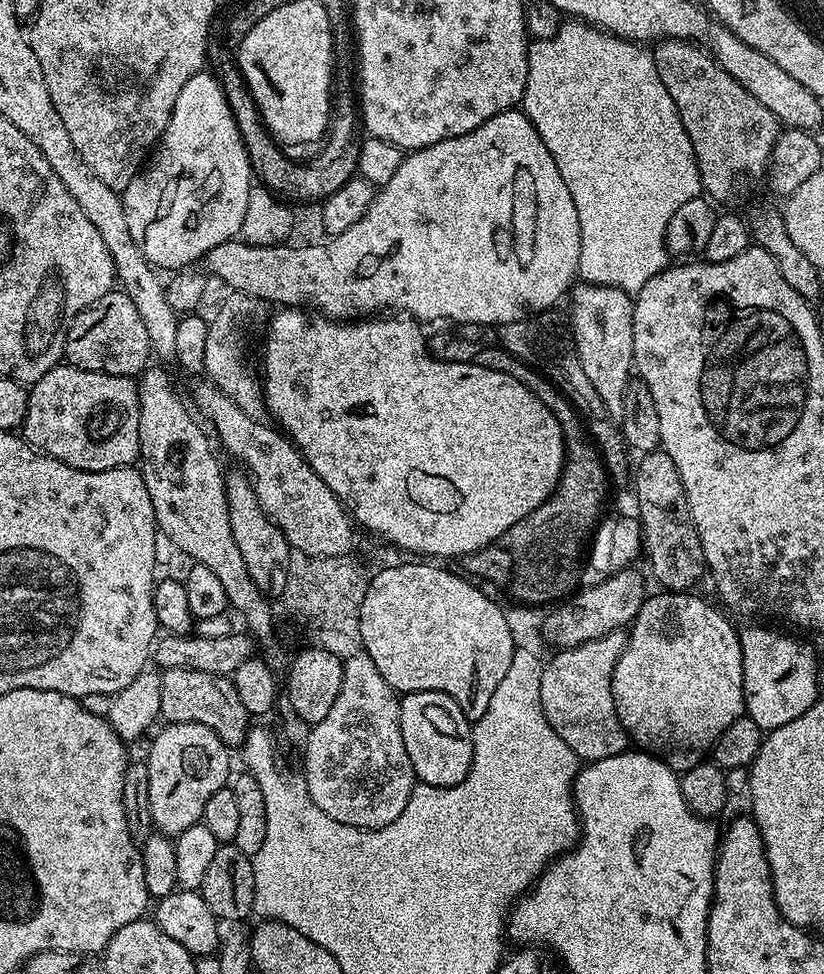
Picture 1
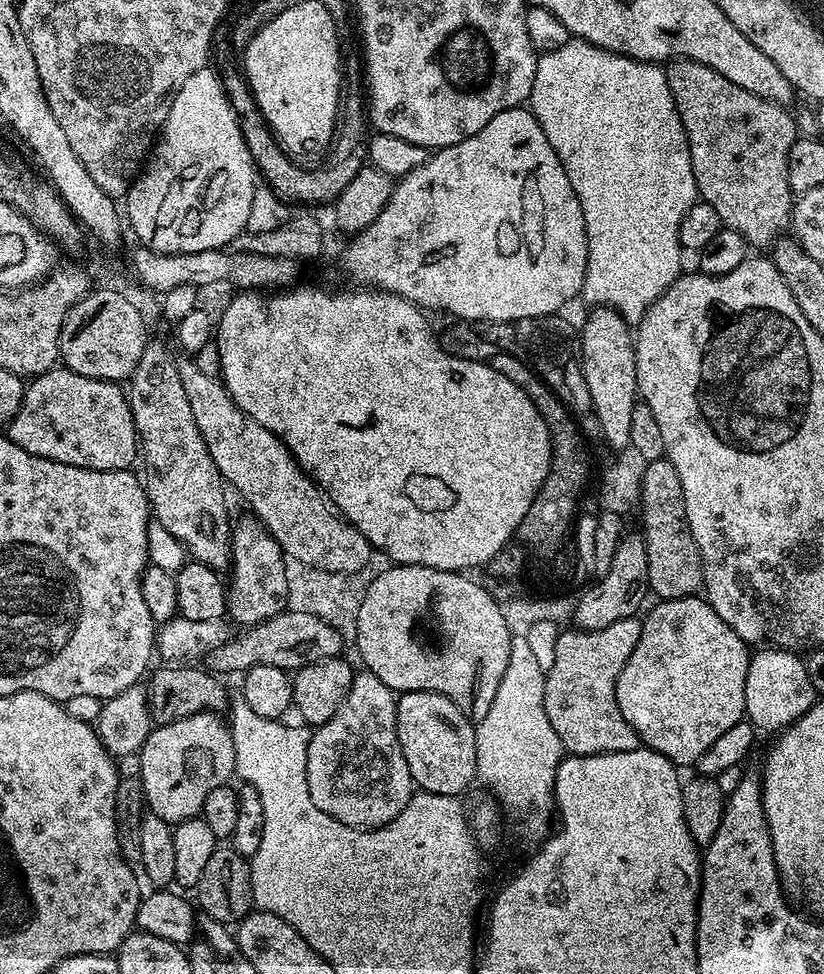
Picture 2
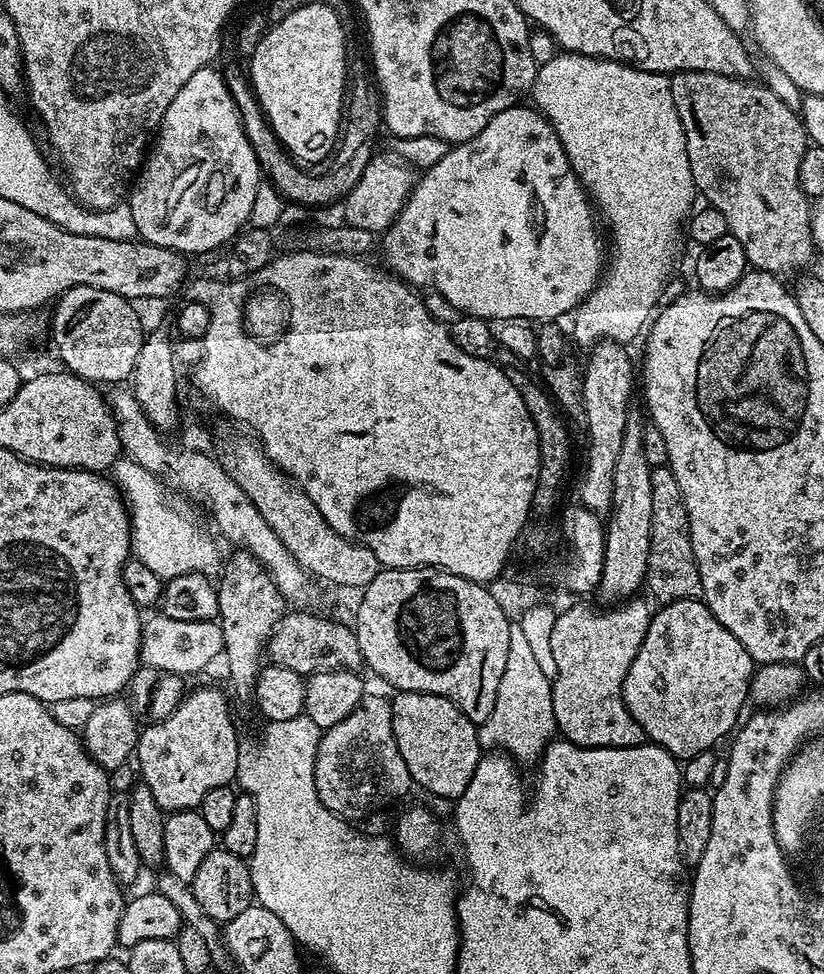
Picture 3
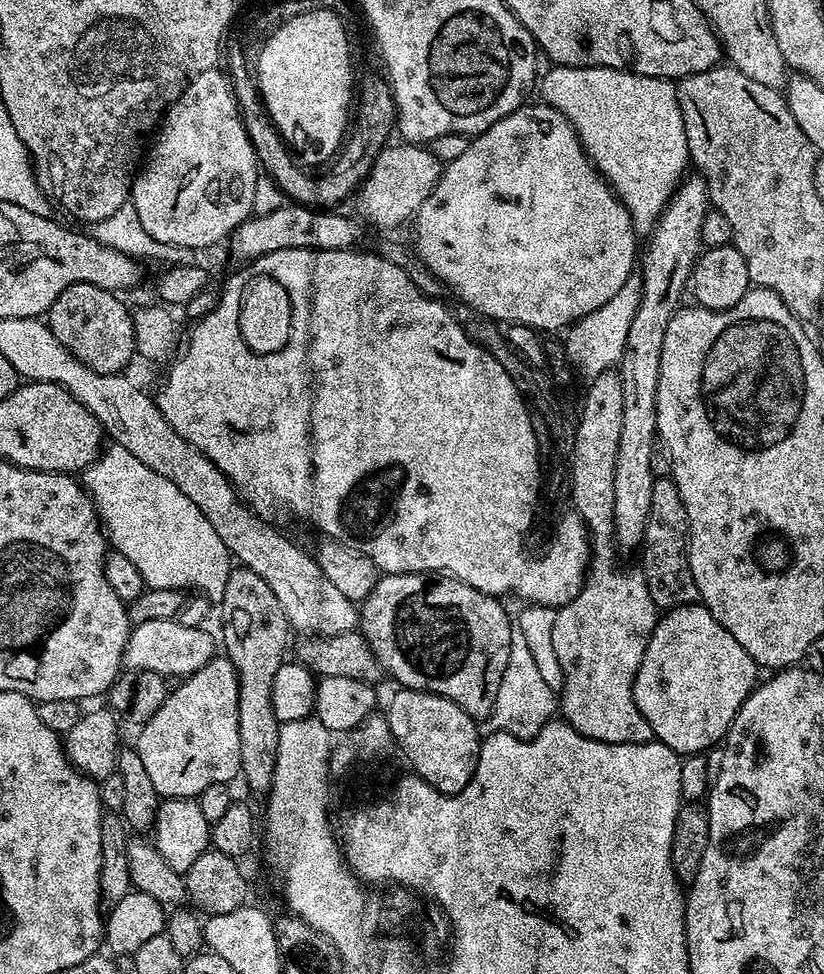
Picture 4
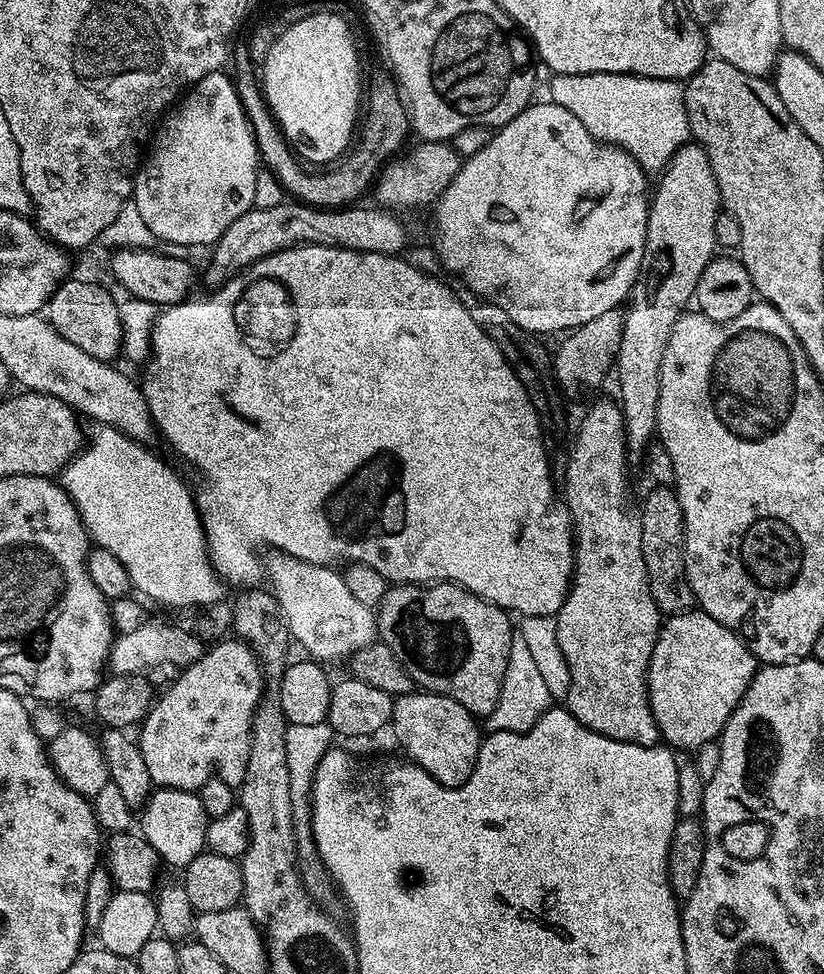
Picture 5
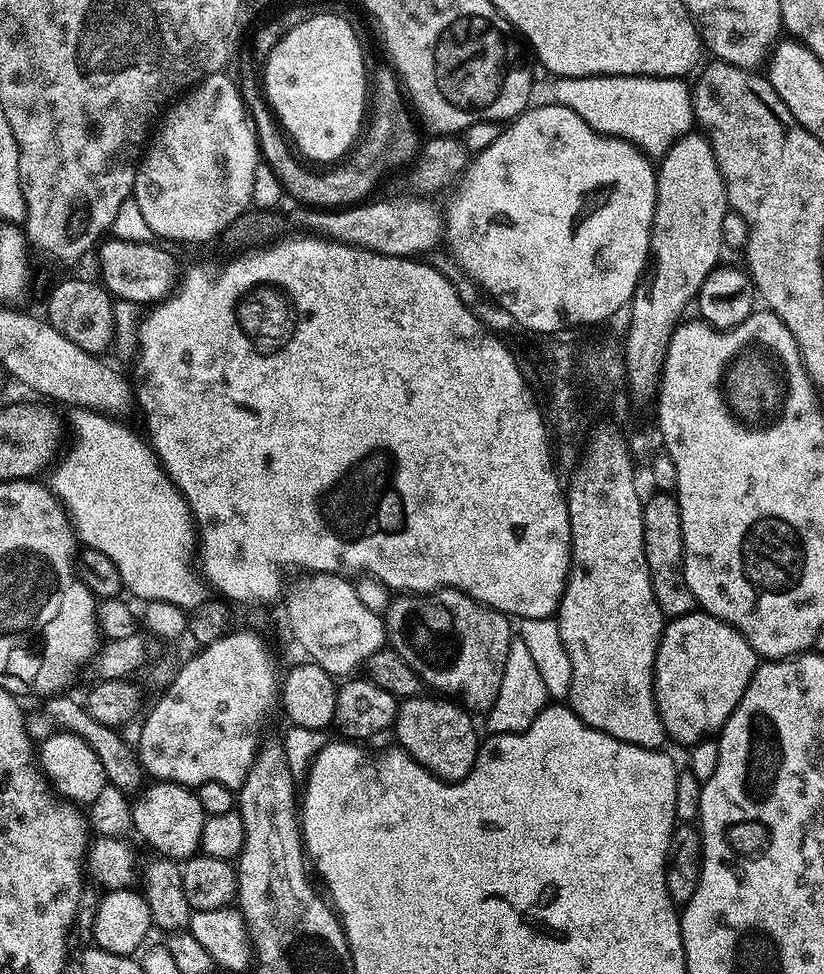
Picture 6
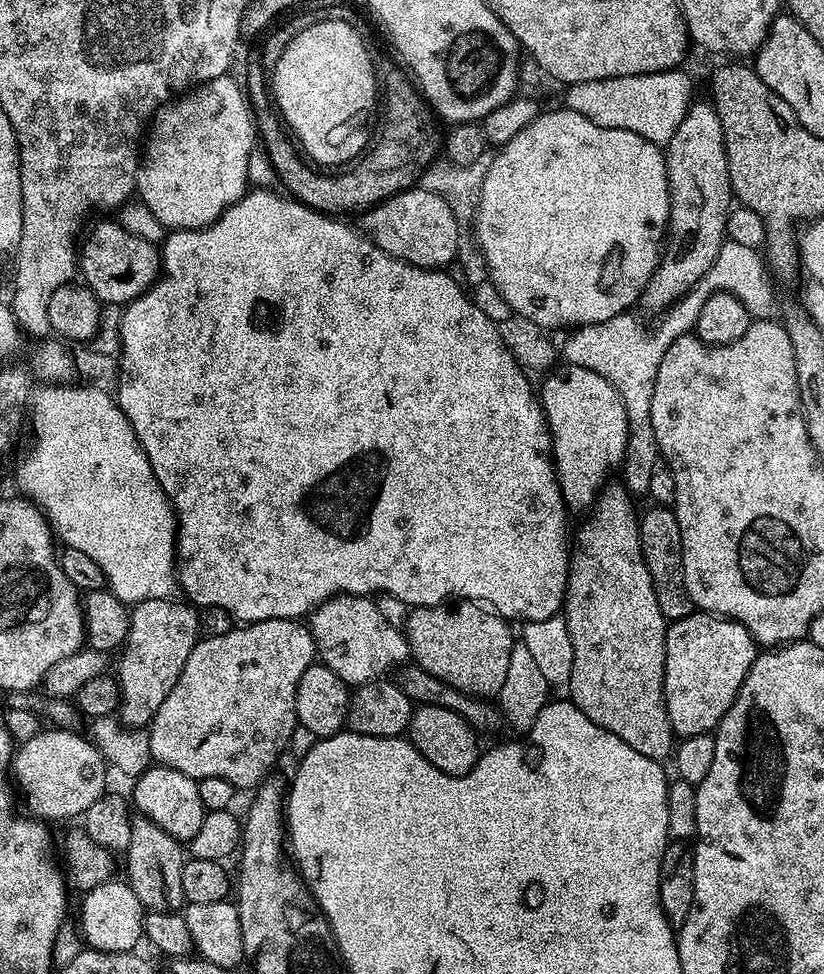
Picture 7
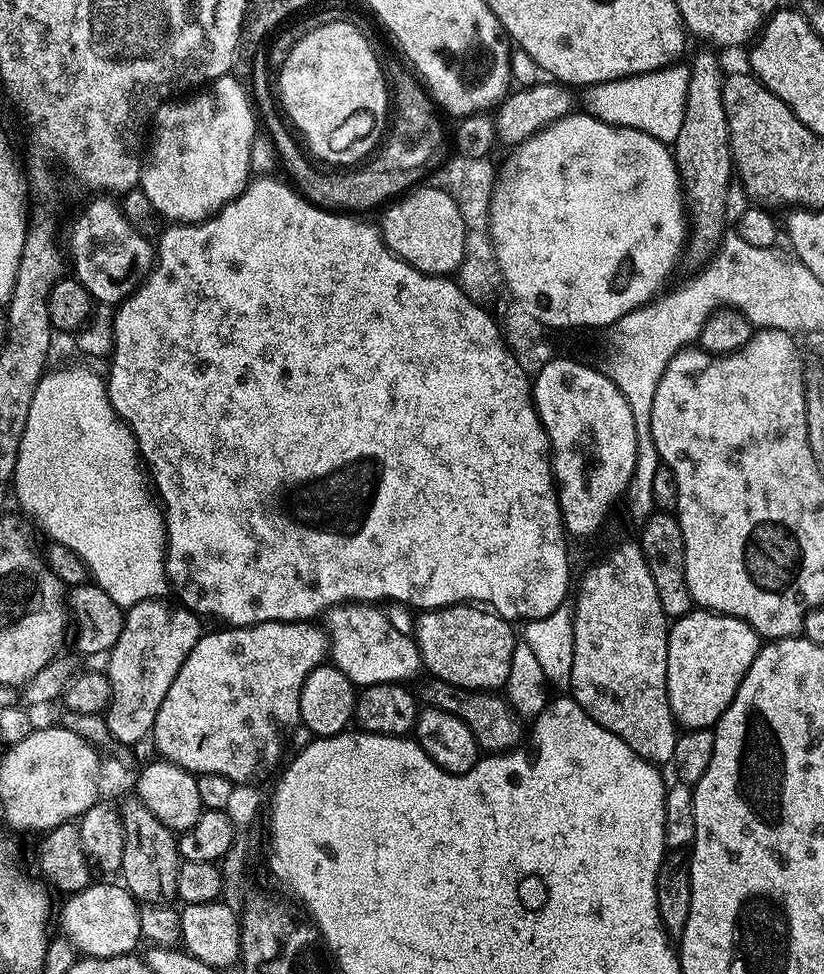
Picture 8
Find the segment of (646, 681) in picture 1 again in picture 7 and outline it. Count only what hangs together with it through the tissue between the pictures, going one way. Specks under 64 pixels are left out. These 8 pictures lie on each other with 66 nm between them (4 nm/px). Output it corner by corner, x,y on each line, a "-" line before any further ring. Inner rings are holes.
696,610
686,618
671,621
666,634
664,701
673,733
680,738
707,732
715,733
726,710
730,710
730,706
736,701
738,690
757,655
756,641
737,620
725,620
722,616

